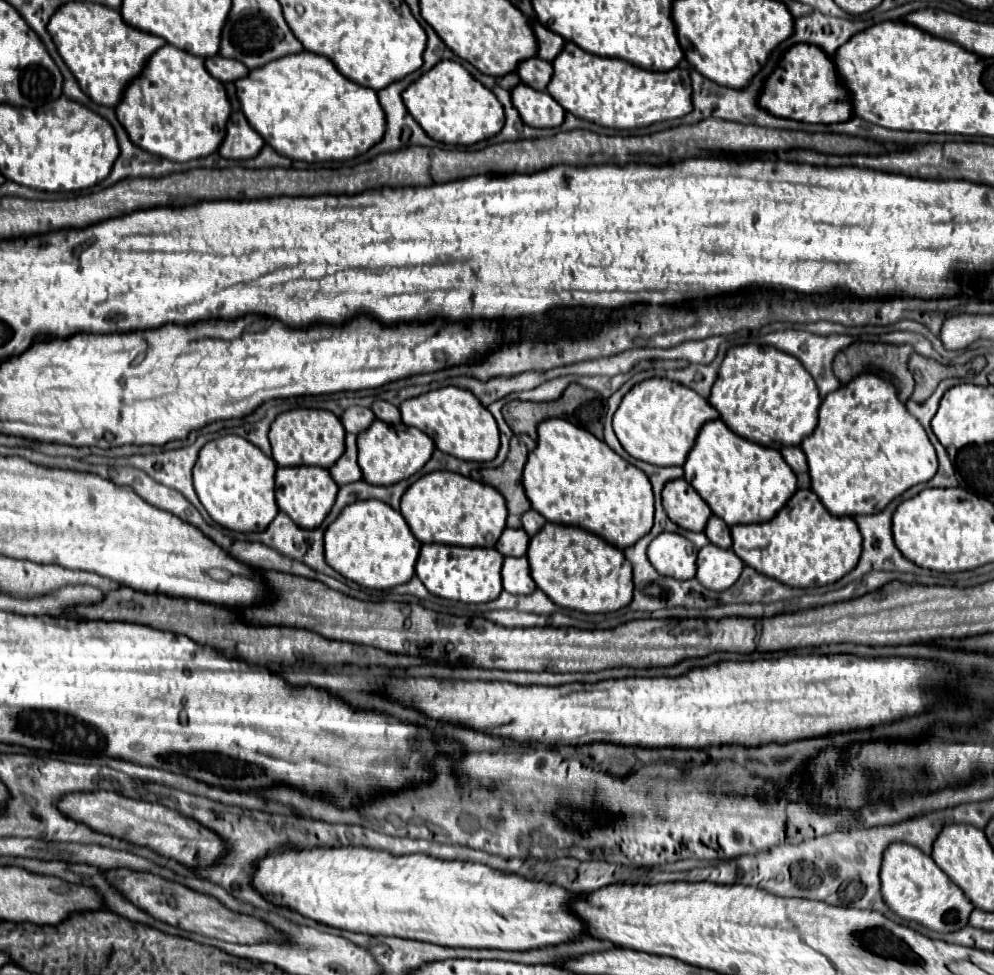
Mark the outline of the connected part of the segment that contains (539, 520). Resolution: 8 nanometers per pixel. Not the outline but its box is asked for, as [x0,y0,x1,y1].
[522,509,546,537]

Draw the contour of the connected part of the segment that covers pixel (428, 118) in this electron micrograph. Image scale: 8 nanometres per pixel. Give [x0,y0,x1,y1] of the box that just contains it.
[402,61,504,145]

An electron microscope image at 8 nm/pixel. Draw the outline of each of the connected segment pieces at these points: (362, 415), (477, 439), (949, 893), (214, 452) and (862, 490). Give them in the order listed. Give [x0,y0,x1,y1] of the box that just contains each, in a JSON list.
[[340,407,376,433],[400,385,498,461],[880,843,974,933],[194,435,278,533],[802,373,938,517]]

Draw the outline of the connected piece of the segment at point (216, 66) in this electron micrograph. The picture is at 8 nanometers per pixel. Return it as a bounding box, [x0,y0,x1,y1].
[204,55,248,83]

